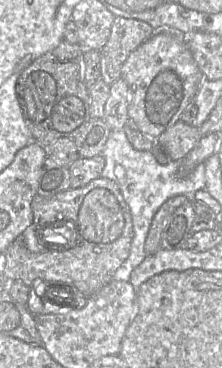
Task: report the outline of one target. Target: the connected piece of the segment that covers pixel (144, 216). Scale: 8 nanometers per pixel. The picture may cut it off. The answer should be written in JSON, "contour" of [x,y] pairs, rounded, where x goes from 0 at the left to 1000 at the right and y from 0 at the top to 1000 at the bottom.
{"contour":[[[559,351],[500,356],[455,421],[473,429],[473,454],[455,478],[509,489],[536,505],[595,587],[604,641],[586,690],[509,753],[527,764],[581,764],[595,736],[658,698],[653,652],[698,579],[779,533],[829,530],[851,543],[869,543],[883,519],[923,514],[923,451],[919,443],[896,446],[842,484],[815,486],[797,478],[806,438],[766,435],[743,448],[716,446],[680,410],[608,405]]]}

